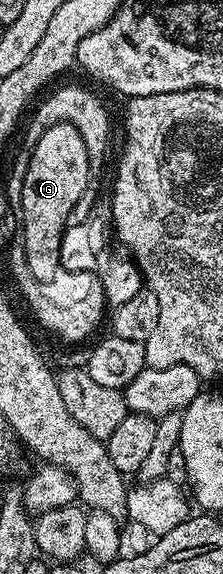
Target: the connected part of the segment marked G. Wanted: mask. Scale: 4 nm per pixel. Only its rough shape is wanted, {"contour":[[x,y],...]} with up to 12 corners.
{"contour":[[79,129],[39,137],[19,240],[37,279],[60,265],[69,214],[89,187]]}

